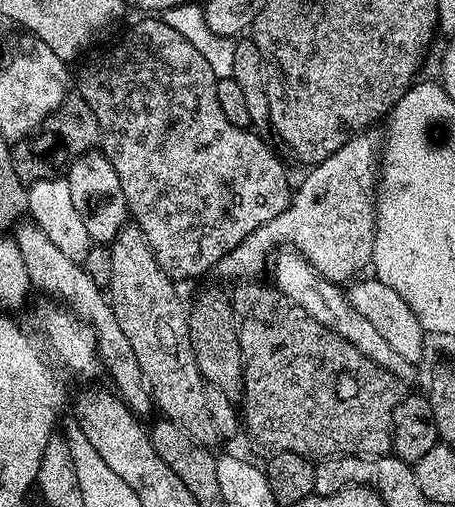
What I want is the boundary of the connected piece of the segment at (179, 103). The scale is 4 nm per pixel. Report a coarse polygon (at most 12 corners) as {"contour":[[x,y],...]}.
{"contour":[[160,18],[77,65],[160,270],[284,214],[277,154]]}

